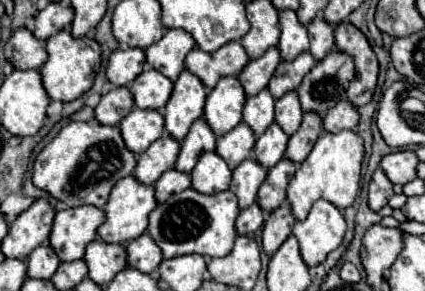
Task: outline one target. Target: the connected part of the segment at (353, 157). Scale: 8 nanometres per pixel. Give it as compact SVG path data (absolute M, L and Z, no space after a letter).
M343 130L337 134L323 132L315 142L311 154L305 158L305 162L299 166L299 170L295 172L293 180L287 186L287 200L293 210L293 216L297 220L303 220L309 214L313 202L319 198L333 202L339 210L351 206L359 192L363 154L365 154L363 138L355 130Z

